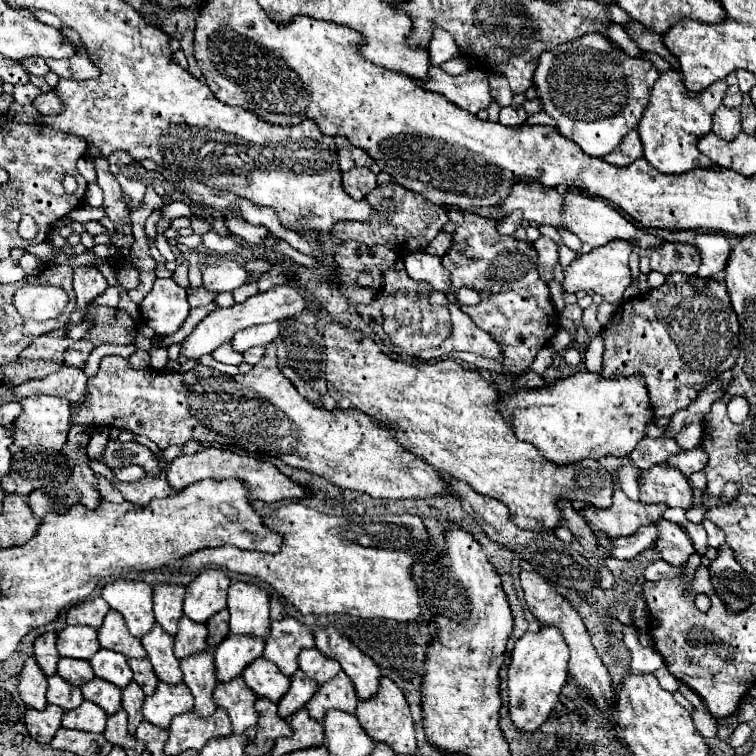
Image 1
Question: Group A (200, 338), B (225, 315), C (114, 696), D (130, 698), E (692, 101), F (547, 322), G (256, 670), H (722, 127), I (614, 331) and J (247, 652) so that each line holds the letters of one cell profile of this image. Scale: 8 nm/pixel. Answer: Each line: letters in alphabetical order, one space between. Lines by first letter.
A B
C
D
E
F
G
H
I
J

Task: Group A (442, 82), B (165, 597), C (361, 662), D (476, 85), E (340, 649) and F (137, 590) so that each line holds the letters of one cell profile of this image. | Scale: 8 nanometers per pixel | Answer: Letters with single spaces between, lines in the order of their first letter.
A D
B
C E
F

